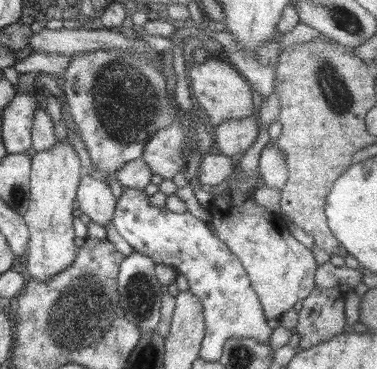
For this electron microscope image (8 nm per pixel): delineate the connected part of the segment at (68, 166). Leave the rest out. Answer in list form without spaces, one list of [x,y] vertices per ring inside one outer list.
[[[67,139],[57,141],[51,149],[39,151],[32,157],[31,199],[23,216],[30,233],[26,251],[27,273],[39,283],[45,283],[53,275],[61,273],[77,257],[72,213],[81,175],[81,161]]]

